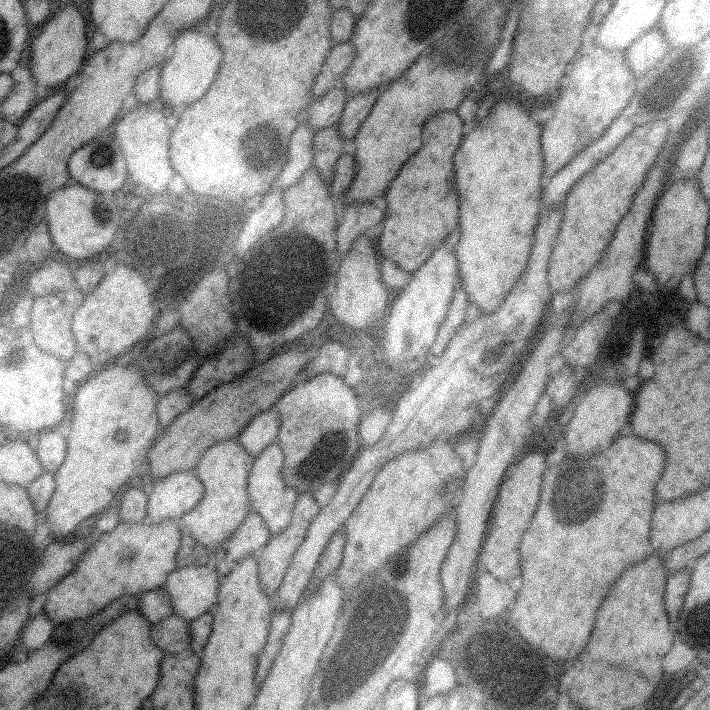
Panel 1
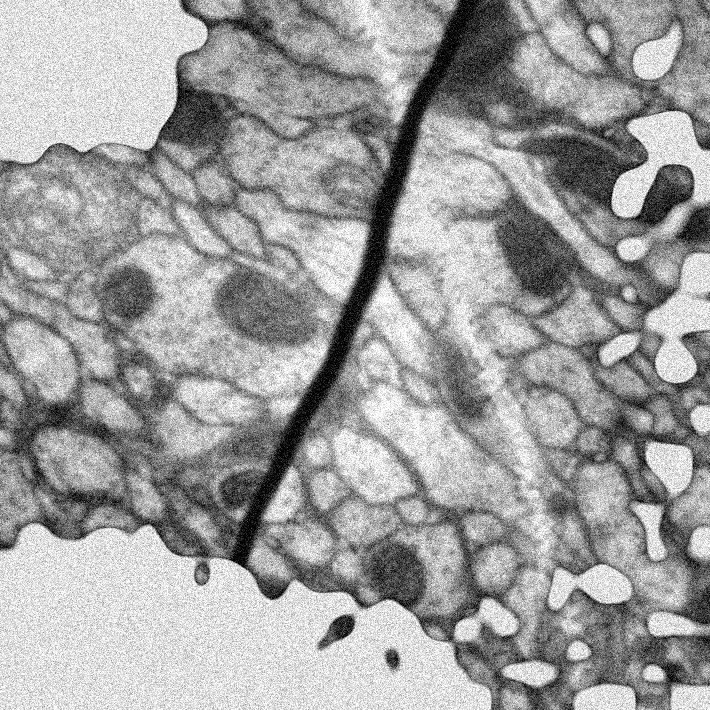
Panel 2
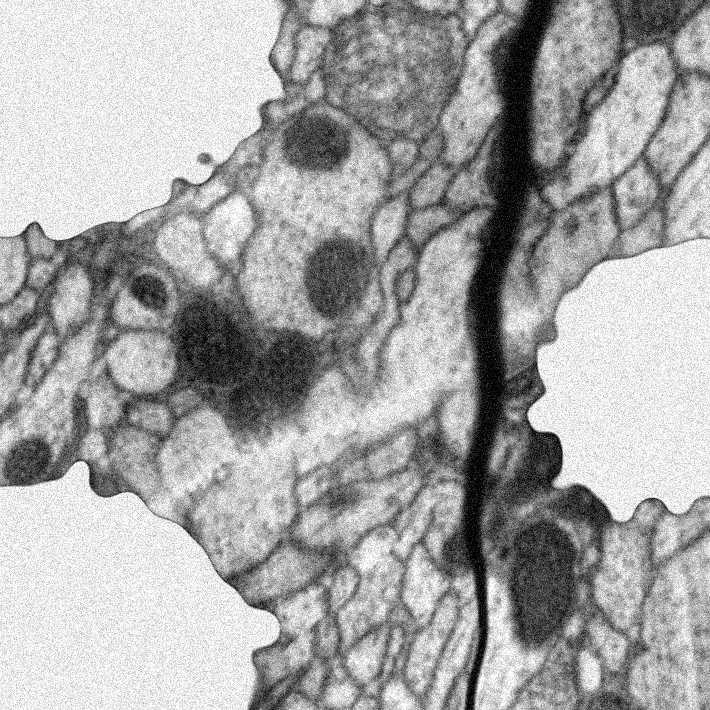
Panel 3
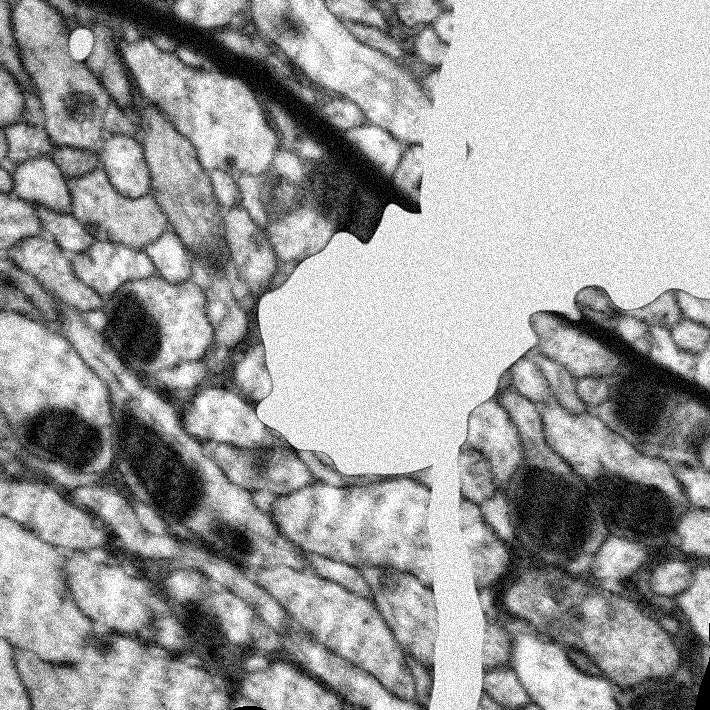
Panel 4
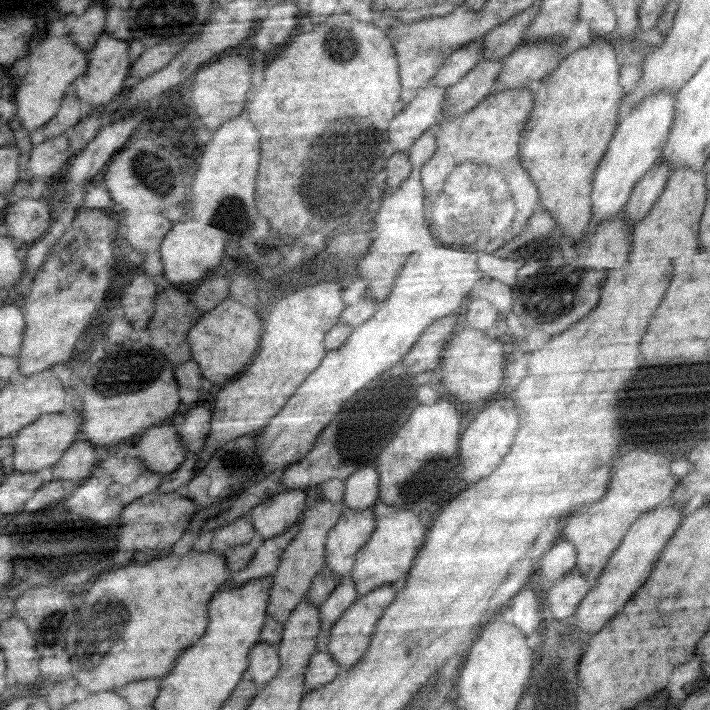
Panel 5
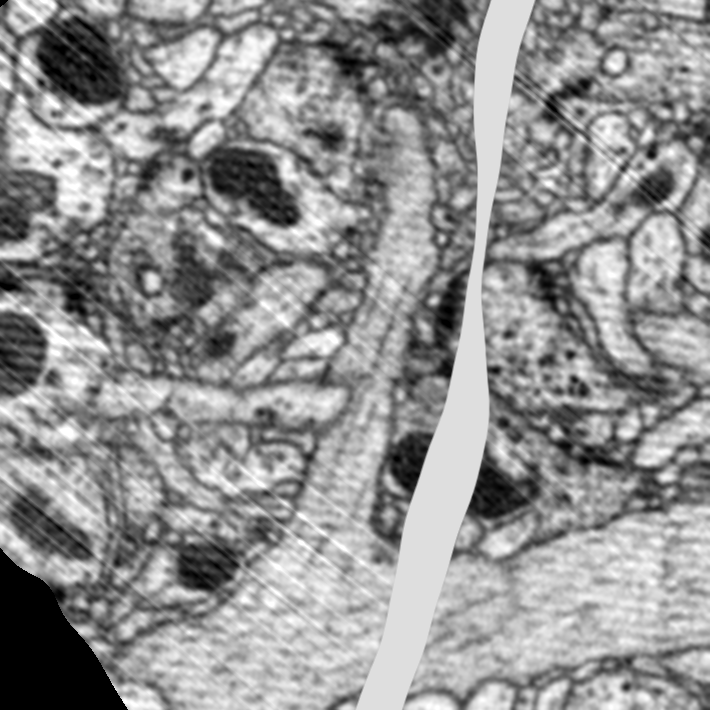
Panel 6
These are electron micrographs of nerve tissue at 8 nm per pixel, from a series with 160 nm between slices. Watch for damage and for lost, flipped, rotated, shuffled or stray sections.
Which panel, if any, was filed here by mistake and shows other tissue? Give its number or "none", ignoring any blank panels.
6

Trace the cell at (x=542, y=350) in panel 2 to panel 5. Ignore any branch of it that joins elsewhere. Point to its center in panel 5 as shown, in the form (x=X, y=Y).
(x=305, y=557)

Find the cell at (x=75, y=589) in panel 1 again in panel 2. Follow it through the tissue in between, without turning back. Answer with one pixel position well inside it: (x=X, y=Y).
(x=645, y=565)

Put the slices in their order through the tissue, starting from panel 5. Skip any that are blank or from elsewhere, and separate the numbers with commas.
5, 2, 3, 4, 1

